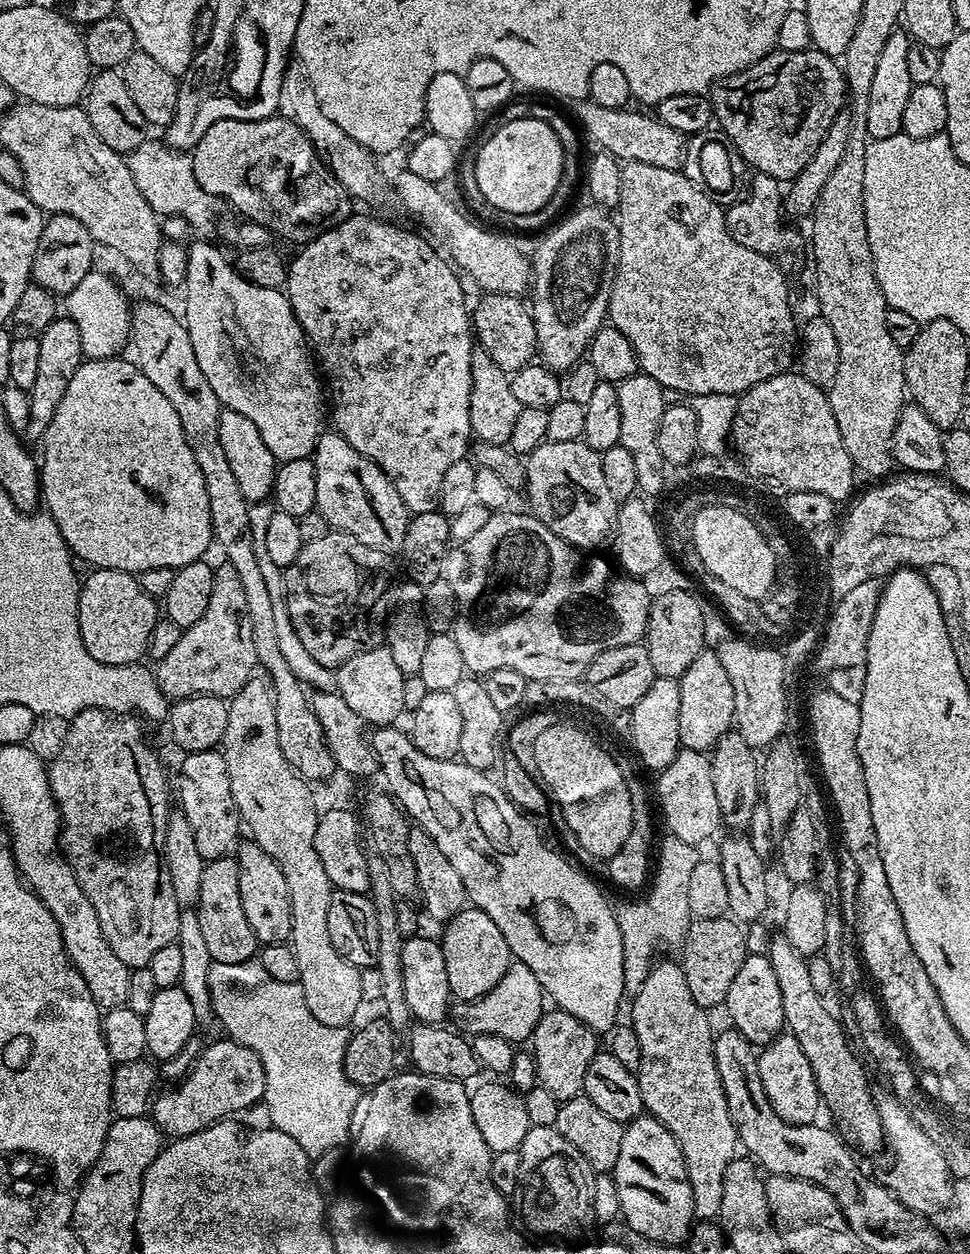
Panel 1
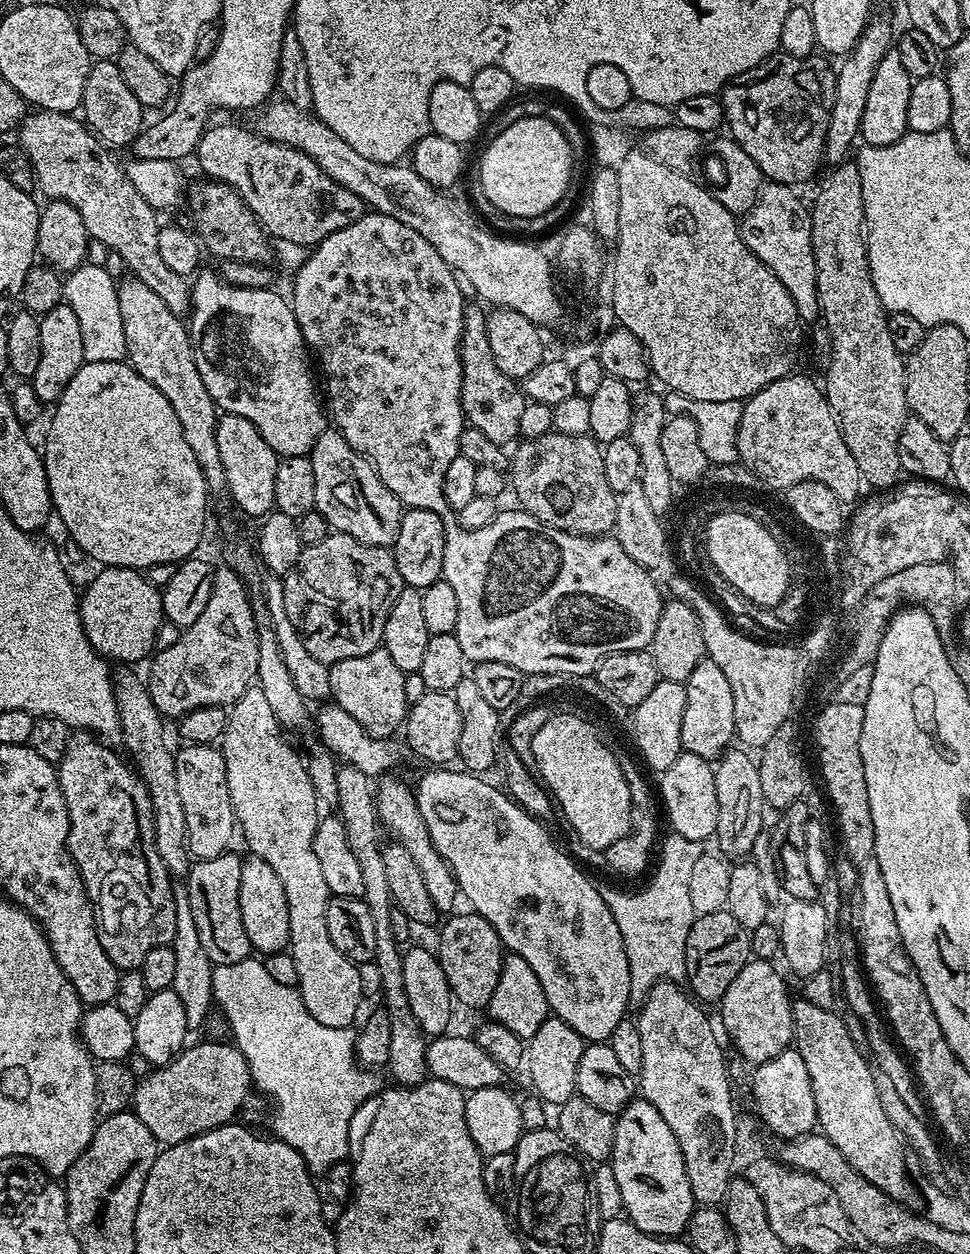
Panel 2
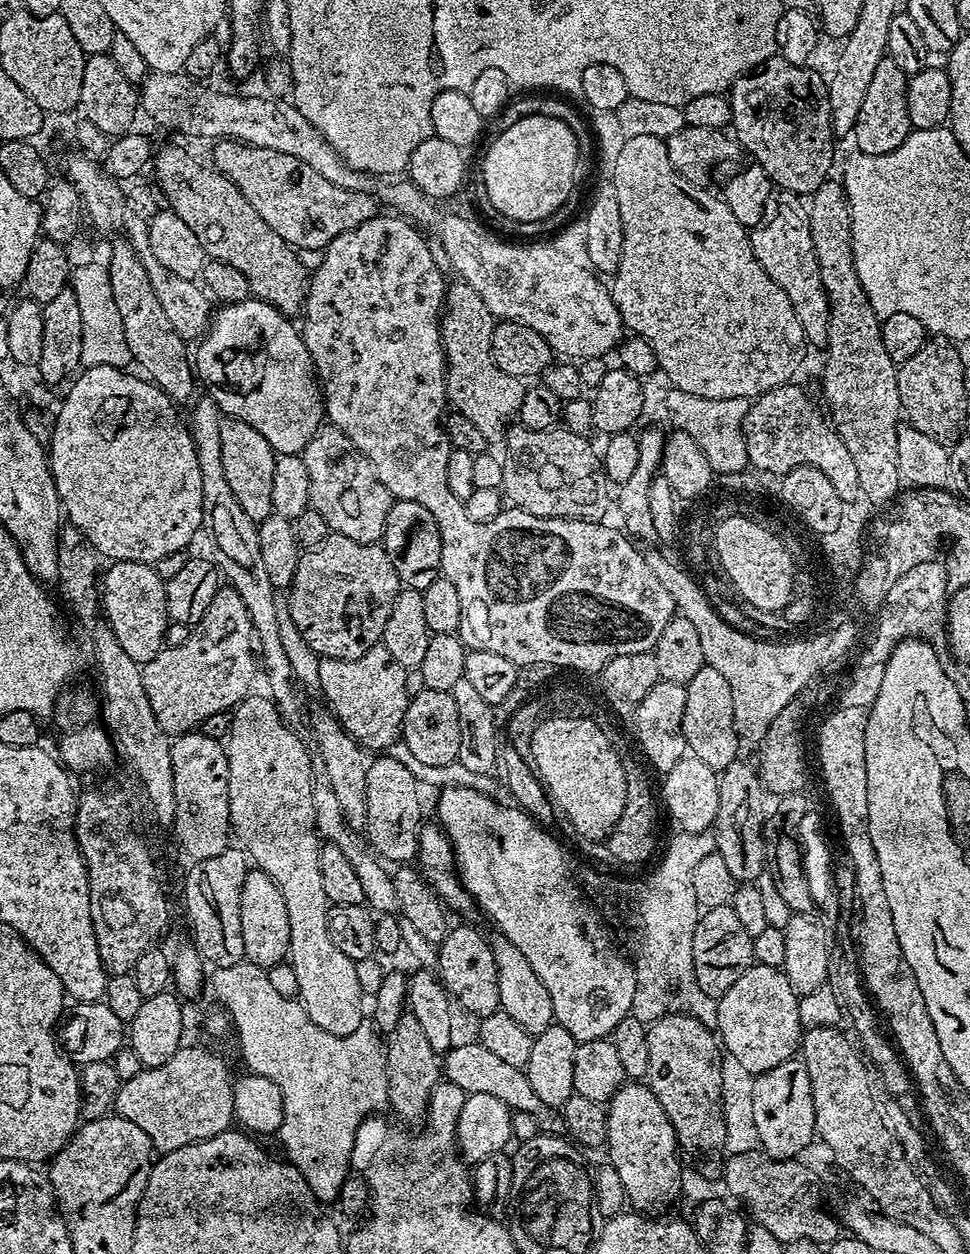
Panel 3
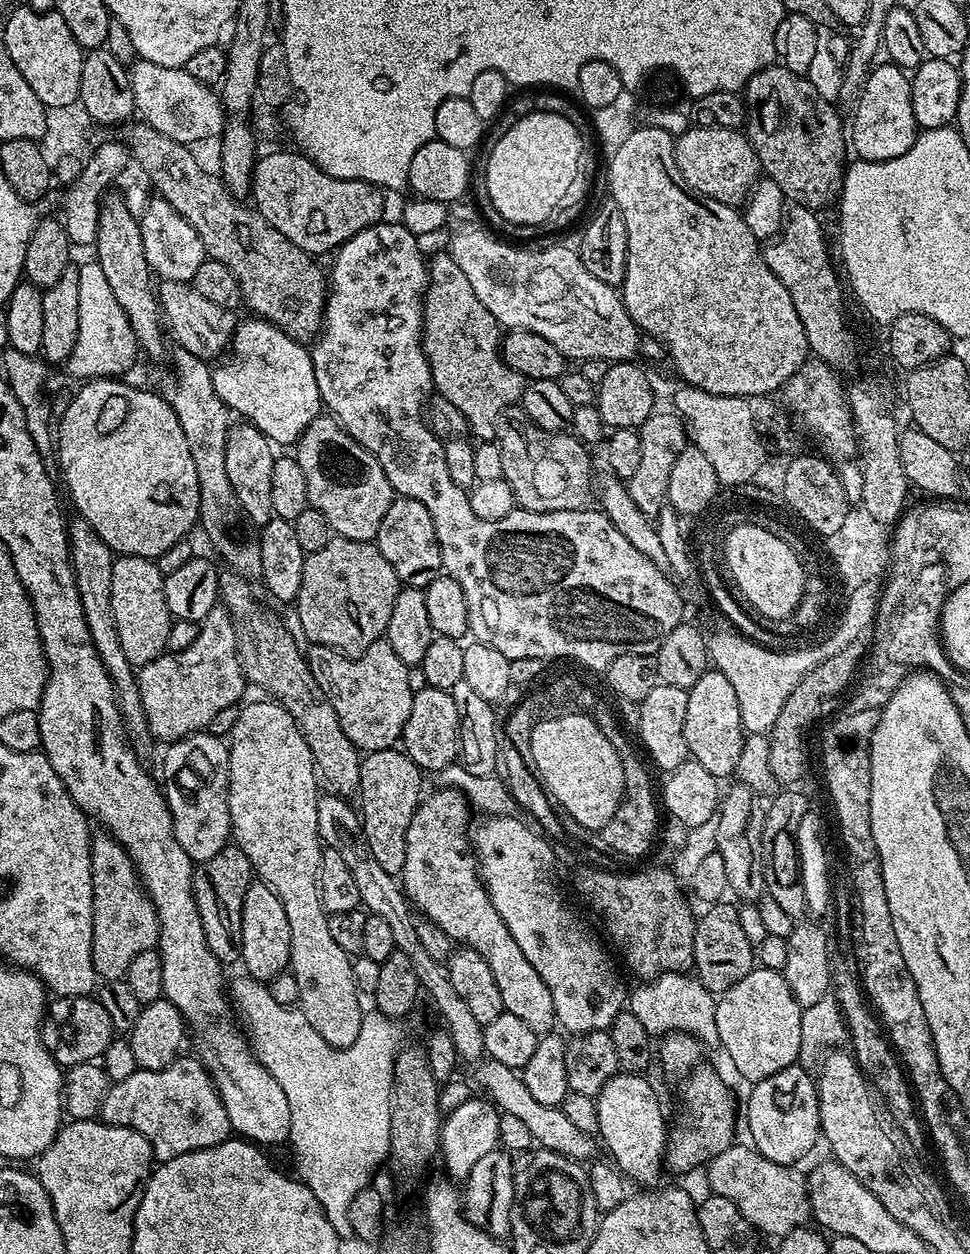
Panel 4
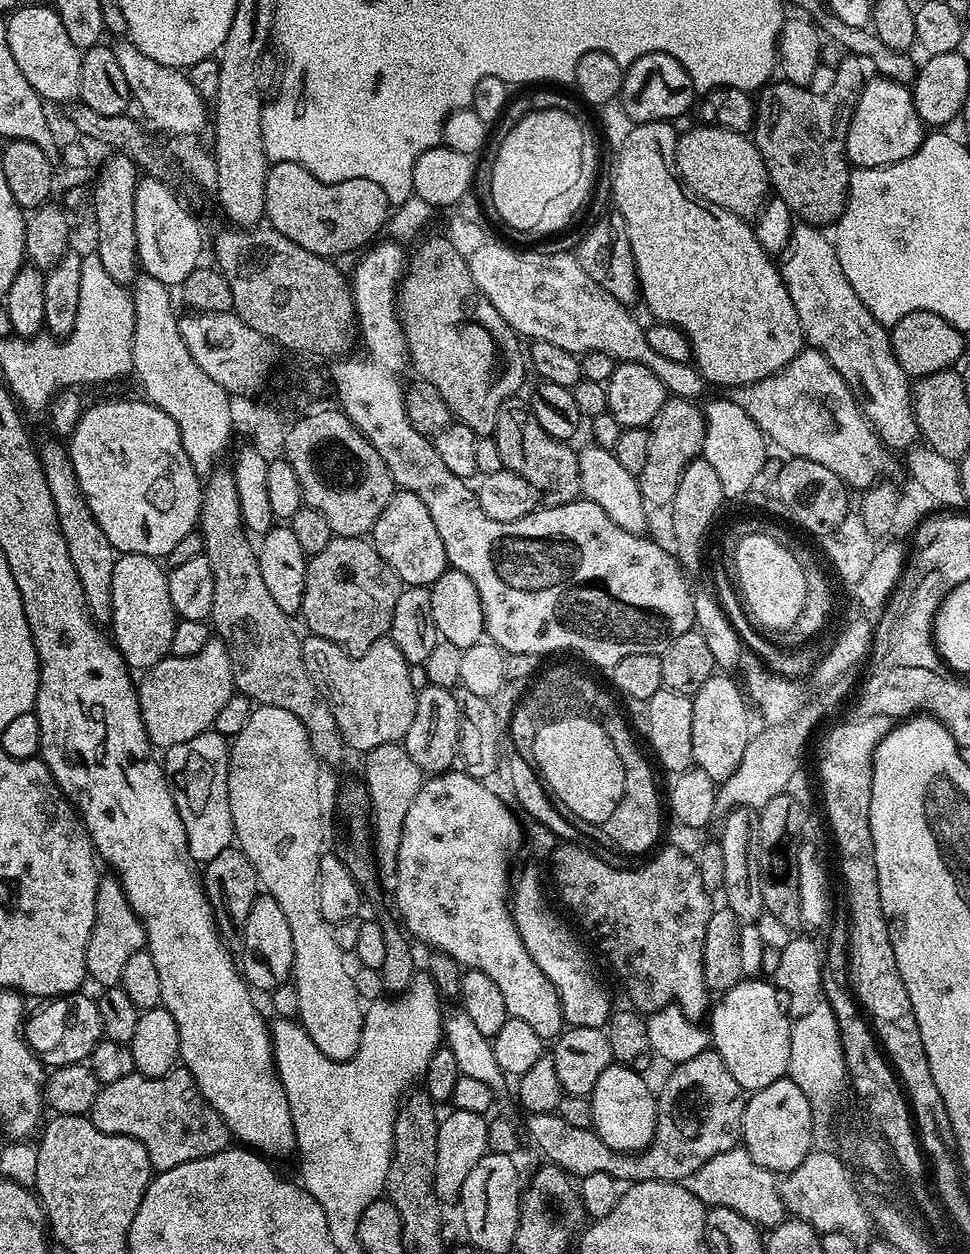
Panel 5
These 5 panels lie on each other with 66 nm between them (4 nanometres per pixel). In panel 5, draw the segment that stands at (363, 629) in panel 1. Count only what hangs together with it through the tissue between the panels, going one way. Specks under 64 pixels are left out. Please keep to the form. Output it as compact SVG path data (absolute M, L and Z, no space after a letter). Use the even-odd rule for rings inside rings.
M333 535L332 540L326 542L326 547L308 561L306 586L302 594L299 615L304 616L304 624L311 635L334 642L349 656L361 656L366 654L366 650L370 650L370 646L374 646L374 642L389 635L394 618L394 605L398 602L401 587L400 579L380 557L371 539L364 536Z

